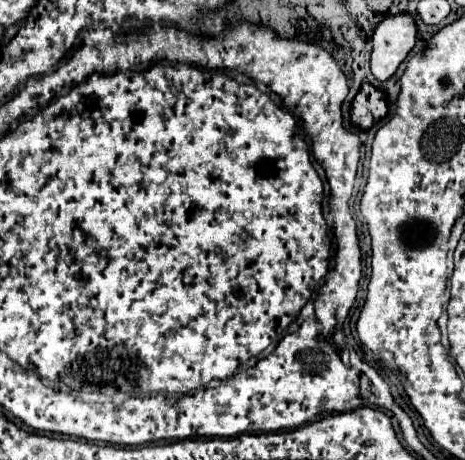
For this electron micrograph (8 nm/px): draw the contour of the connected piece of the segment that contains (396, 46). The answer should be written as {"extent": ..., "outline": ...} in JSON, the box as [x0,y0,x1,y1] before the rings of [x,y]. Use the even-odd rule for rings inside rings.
{"extent":[371,16,417,82],"outline":[[[387,16],[371,36],[371,72],[377,82],[387,82],[415,46],[417,28],[411,16]]]}

